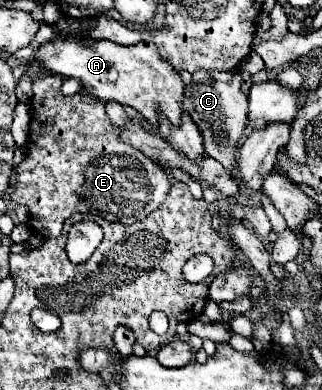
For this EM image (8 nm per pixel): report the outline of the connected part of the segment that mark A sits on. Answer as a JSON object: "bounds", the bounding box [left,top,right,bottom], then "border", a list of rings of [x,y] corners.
{"bounds":[35,39,185,127],"border":[[[55,39],[45,45],[41,45],[35,53],[35,59],[45,67],[51,69],[53,73],[61,77],[75,77],[83,83],[83,91],[89,93],[91,97],[97,97],[101,101],[117,101],[121,105],[129,105],[135,111],[139,111],[151,127],[159,127],[159,115],[163,113],[173,125],[181,125],[181,115],[185,113],[183,109],[183,93],[185,85],[181,81],[181,75],[159,57],[157,47],[151,43],[135,45],[135,47],[123,47],[115,45],[111,41],[83,41],[83,39]]]}

